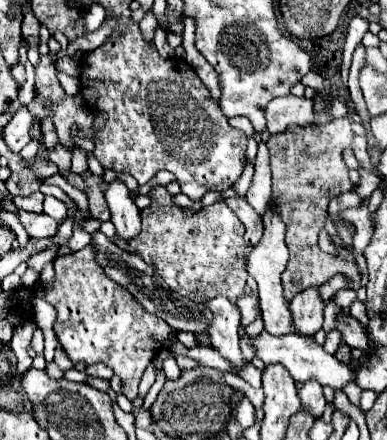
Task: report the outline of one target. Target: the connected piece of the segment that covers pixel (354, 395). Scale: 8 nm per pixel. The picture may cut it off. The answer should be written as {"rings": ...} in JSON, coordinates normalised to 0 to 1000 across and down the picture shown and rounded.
{"rings":[[[904,868],[886,882],[886,889],[904,914],[928,927],[935,886],[922,877],[922,873],[917,873],[917,868]]]}

